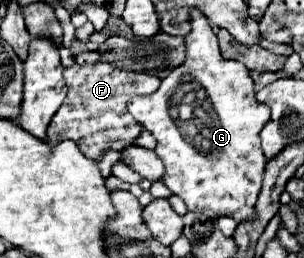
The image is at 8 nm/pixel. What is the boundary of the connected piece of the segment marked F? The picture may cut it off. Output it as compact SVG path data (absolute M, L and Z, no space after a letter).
M109 62L65 68L63 76L68 87L66 100L54 114L46 142L58 144L62 140L74 140L80 152L92 160L100 158L106 150L122 150L134 144L134 138L142 132L132 114L126 112L126 102L136 94L152 94L160 86L160 78L146 72L126 72L116 69Z

